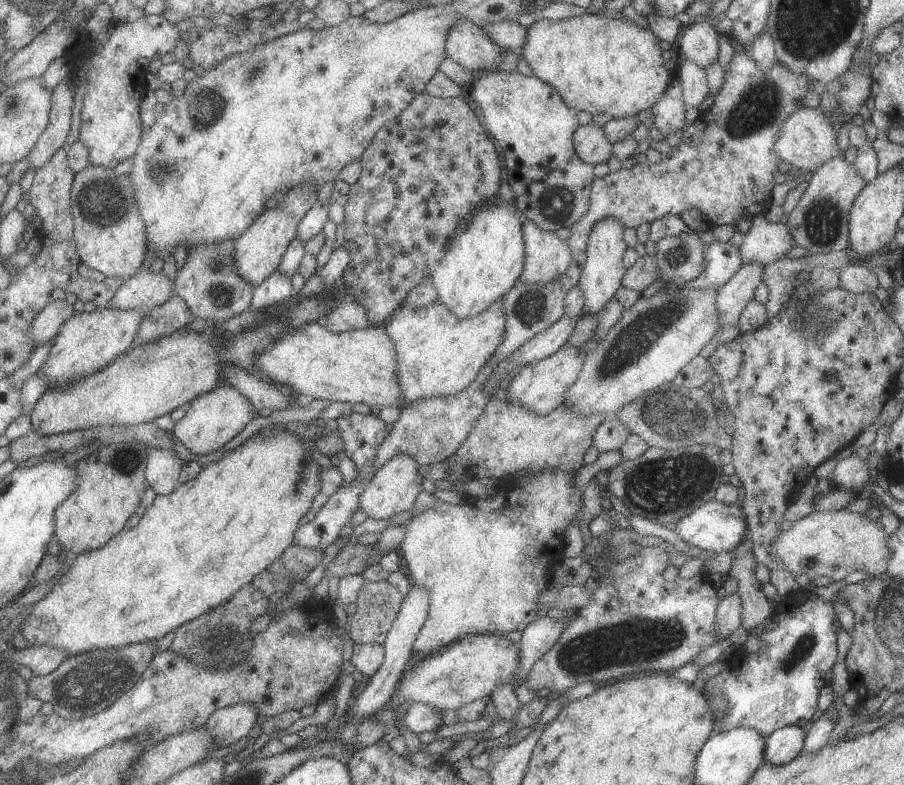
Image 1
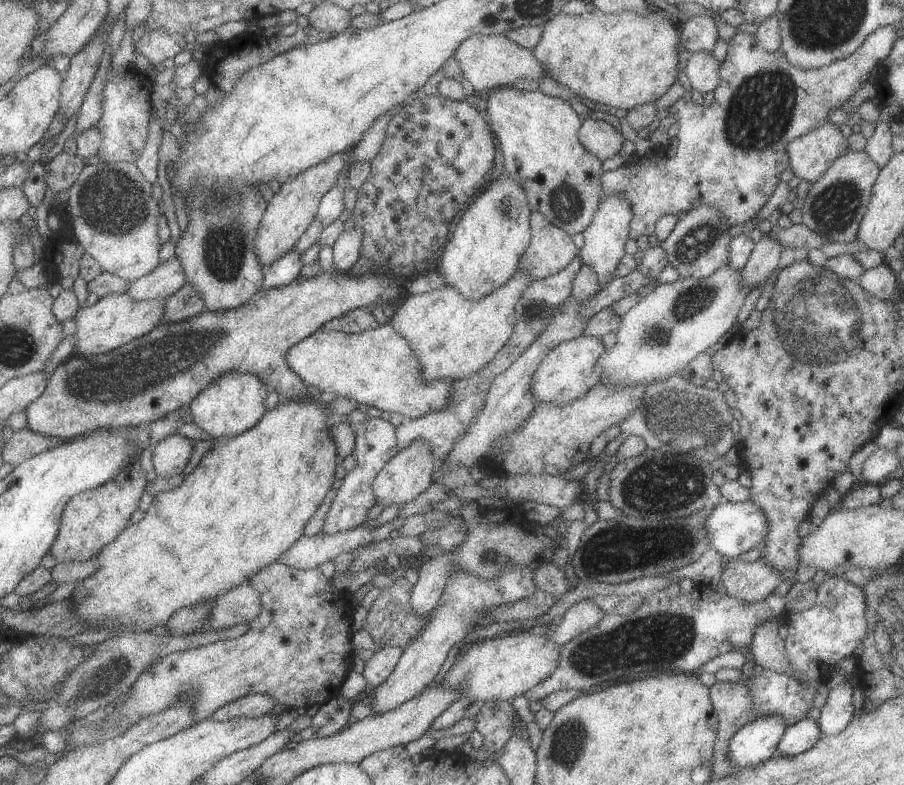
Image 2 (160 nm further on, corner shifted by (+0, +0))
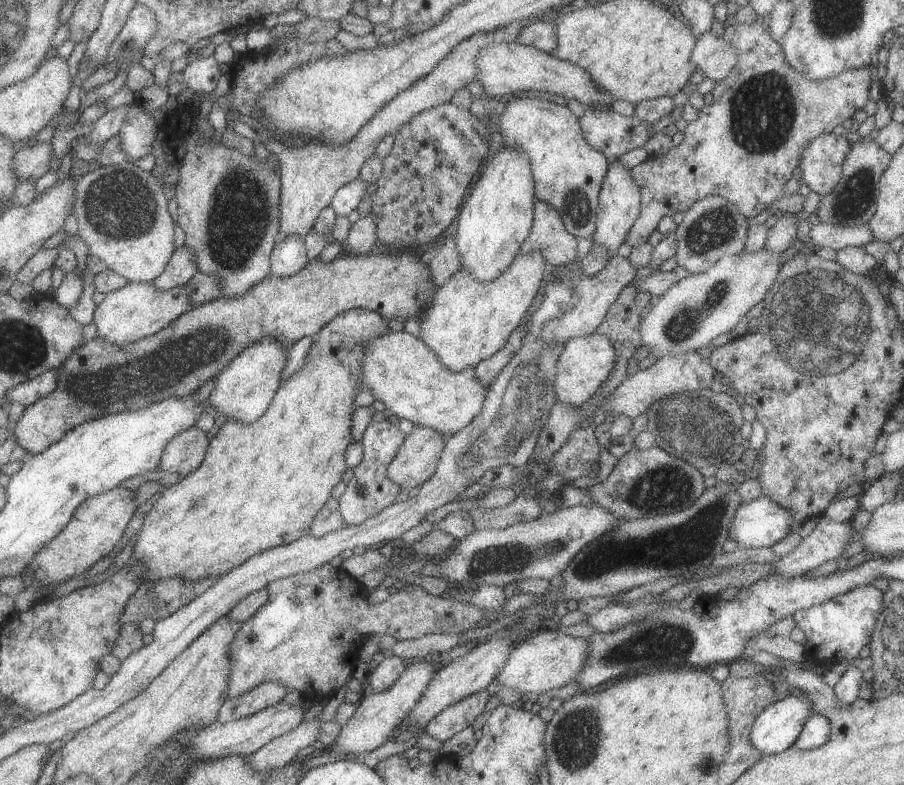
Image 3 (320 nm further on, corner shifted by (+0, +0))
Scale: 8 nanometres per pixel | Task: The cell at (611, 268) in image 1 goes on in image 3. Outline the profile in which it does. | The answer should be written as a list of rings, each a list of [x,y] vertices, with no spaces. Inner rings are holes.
[[[614,161],[609,164],[609,170],[600,190],[599,208],[596,232],[592,234],[591,240],[593,243],[604,246],[608,250],[609,258],[612,258],[618,254],[620,246],[626,242],[628,232],[632,229],[641,210],[640,186],[634,182],[634,178],[630,176],[630,169],[626,168],[622,162]]]

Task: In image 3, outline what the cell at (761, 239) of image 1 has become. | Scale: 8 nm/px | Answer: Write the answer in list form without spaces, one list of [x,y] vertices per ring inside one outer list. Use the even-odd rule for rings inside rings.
[[[812,224],[810,244],[818,247],[830,247],[836,251],[847,247],[864,247],[868,242],[874,241],[870,226],[836,226],[834,224]]]

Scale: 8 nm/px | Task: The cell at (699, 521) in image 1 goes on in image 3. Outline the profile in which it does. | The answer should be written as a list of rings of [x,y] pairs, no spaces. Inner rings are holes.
[[[763,496],[738,506],[730,522],[730,540],[744,549],[771,547],[789,536],[792,522],[790,510]]]

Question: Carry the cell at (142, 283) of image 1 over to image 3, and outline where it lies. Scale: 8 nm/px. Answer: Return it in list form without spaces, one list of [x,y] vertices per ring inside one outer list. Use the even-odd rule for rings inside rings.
[[[183,245],[172,254],[166,269],[152,280],[152,284],[162,291],[178,288],[186,285],[198,272],[196,254]]]

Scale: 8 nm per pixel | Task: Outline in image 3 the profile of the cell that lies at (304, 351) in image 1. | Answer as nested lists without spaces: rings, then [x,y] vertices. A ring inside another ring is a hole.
[[[393,332],[372,338],[364,342],[364,354],[359,359],[362,364],[362,380],[358,390],[372,389],[372,395],[381,401],[387,410],[400,419],[408,419],[415,427],[431,427],[444,436],[454,435],[462,430],[482,412],[482,404],[486,400],[488,388],[482,386],[474,374],[474,367],[466,368],[461,372],[450,372],[440,358],[434,354],[422,340],[414,338],[408,332]]]

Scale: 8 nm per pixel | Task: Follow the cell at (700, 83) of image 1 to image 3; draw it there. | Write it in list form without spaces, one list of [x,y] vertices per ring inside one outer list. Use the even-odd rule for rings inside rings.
[[[712,31],[697,38],[697,44],[690,56],[697,72],[714,82],[722,81],[738,64],[738,50],[730,46],[724,37]]]

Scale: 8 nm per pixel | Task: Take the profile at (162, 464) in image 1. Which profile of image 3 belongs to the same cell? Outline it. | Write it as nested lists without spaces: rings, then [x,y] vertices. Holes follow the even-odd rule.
[[[188,428],[166,444],[159,468],[186,477],[200,467],[208,451],[208,444],[208,434],[204,430]]]

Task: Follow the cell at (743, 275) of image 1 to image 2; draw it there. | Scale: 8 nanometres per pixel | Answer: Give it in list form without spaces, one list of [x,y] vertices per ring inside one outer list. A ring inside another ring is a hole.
[[[766,233],[755,244],[748,262],[741,268],[743,283],[751,290],[768,277],[780,262],[783,244],[770,233]]]

